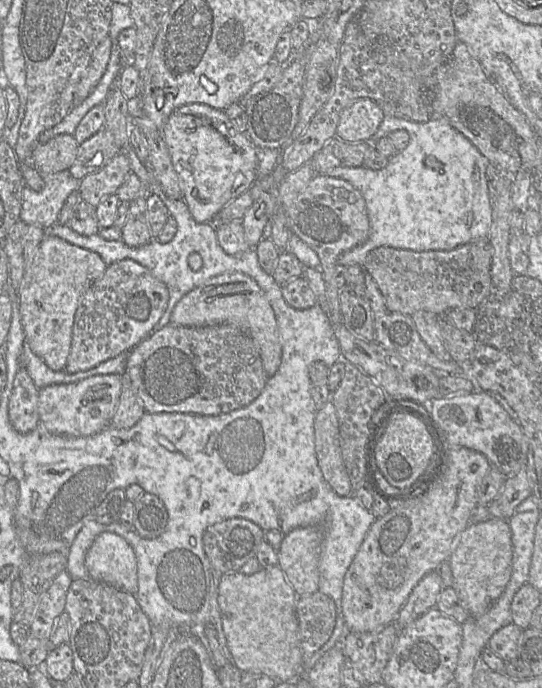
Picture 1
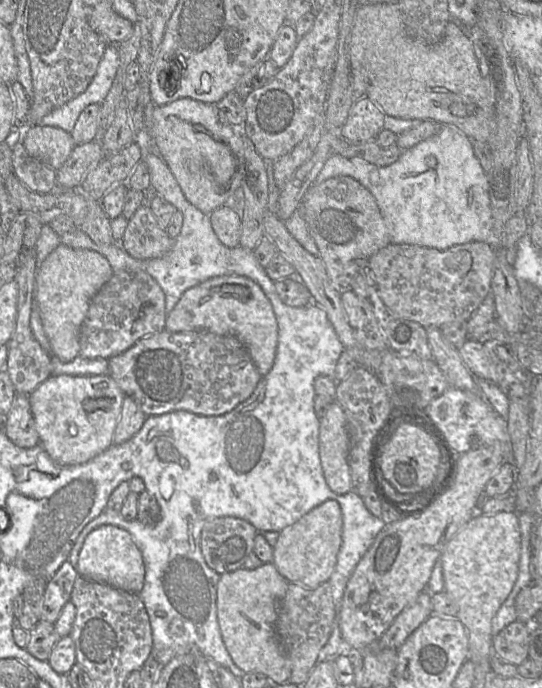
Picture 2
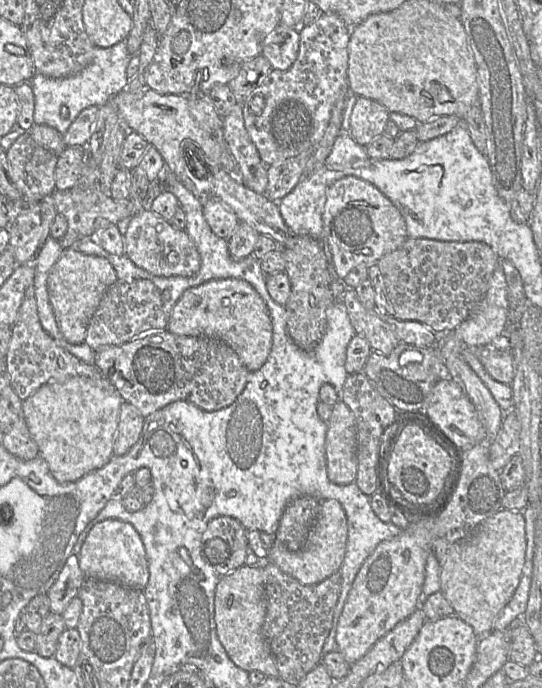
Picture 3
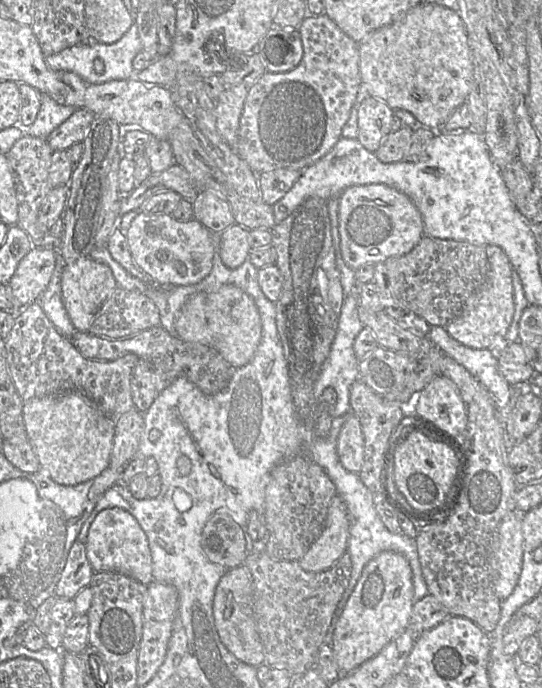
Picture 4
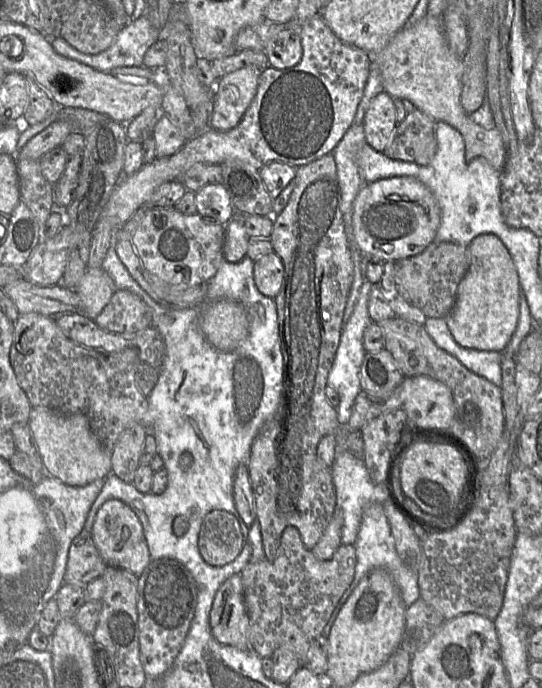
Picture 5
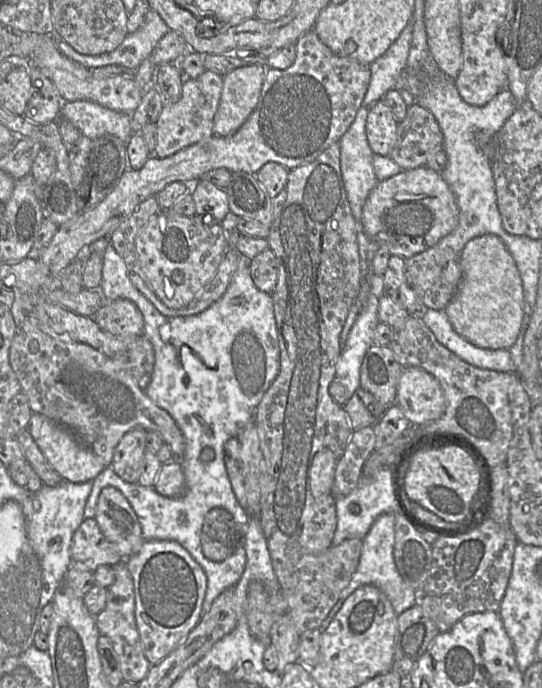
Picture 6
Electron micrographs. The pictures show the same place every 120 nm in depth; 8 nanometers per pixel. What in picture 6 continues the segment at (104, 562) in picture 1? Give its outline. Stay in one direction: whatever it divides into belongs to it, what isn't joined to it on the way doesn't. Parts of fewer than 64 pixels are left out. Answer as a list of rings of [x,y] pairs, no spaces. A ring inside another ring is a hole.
[[[107,486],[102,489],[94,518],[122,559],[139,552],[145,541],[141,524],[131,504],[117,488]]]

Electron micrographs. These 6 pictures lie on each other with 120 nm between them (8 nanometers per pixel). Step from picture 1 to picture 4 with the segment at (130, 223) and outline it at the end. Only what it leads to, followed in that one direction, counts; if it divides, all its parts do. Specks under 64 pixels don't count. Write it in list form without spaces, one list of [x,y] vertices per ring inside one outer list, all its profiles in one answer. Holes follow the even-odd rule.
[[[140,212],[135,219],[132,221],[128,231],[127,231],[127,242],[131,252],[131,256],[135,263],[146,273],[148,273],[155,281],[157,281],[162,286],[185,286],[192,285],[203,280],[212,270],[213,267],[213,257],[215,252],[218,250],[218,234],[213,234],[207,228],[205,228],[196,219],[191,219],[187,222],[177,221],[172,217],[172,215],[167,214],[154,214]]]

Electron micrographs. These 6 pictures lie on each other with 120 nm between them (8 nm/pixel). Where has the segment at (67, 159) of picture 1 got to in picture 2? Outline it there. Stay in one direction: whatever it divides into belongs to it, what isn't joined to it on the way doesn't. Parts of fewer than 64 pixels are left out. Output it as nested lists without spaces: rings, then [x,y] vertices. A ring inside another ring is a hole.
[[[30,125],[23,130],[22,144],[28,154],[59,170],[76,146],[70,133],[56,127]]]

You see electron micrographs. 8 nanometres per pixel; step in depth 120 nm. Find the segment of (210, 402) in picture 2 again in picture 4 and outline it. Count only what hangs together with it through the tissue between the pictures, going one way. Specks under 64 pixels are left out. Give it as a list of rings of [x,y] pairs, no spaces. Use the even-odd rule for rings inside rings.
[[[157,326],[136,335],[123,338],[103,338],[89,332],[79,332],[71,340],[80,353],[89,359],[114,361],[127,354],[135,354],[138,362],[131,376],[131,393],[135,409],[144,414],[158,395],[175,379],[186,377],[206,395],[215,395],[225,390],[236,370],[215,349],[181,340]]]

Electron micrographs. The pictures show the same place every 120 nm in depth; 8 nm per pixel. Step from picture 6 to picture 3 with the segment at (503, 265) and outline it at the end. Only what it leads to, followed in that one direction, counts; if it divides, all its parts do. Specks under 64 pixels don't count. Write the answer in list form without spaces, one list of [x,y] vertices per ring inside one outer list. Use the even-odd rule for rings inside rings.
[[[498,265],[492,274],[485,296],[455,332],[466,347],[482,347],[507,332],[509,321],[508,286],[504,271]]]

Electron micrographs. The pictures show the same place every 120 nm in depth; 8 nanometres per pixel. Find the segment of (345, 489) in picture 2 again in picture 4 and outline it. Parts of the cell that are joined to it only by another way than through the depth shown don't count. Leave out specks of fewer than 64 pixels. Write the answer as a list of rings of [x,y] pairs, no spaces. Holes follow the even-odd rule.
[[[352,412],[347,415],[337,440],[337,455],[342,466],[359,473],[364,462],[364,435],[358,418]]]

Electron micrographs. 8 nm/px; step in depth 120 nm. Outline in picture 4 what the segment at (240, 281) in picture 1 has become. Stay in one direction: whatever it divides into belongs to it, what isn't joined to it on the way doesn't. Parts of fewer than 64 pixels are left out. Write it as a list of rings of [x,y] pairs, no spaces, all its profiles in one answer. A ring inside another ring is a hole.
[[[234,285],[191,295],[179,312],[175,329],[181,340],[215,349],[234,368],[243,367],[252,360],[262,336],[257,306],[247,293]]]

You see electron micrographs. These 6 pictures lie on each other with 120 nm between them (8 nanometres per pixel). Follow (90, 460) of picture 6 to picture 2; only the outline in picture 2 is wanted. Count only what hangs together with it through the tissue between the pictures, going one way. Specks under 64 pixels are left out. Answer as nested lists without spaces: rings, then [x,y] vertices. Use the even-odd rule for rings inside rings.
[[[51,375],[29,394],[40,445],[61,466],[90,461],[113,445],[124,396],[109,375]]]

